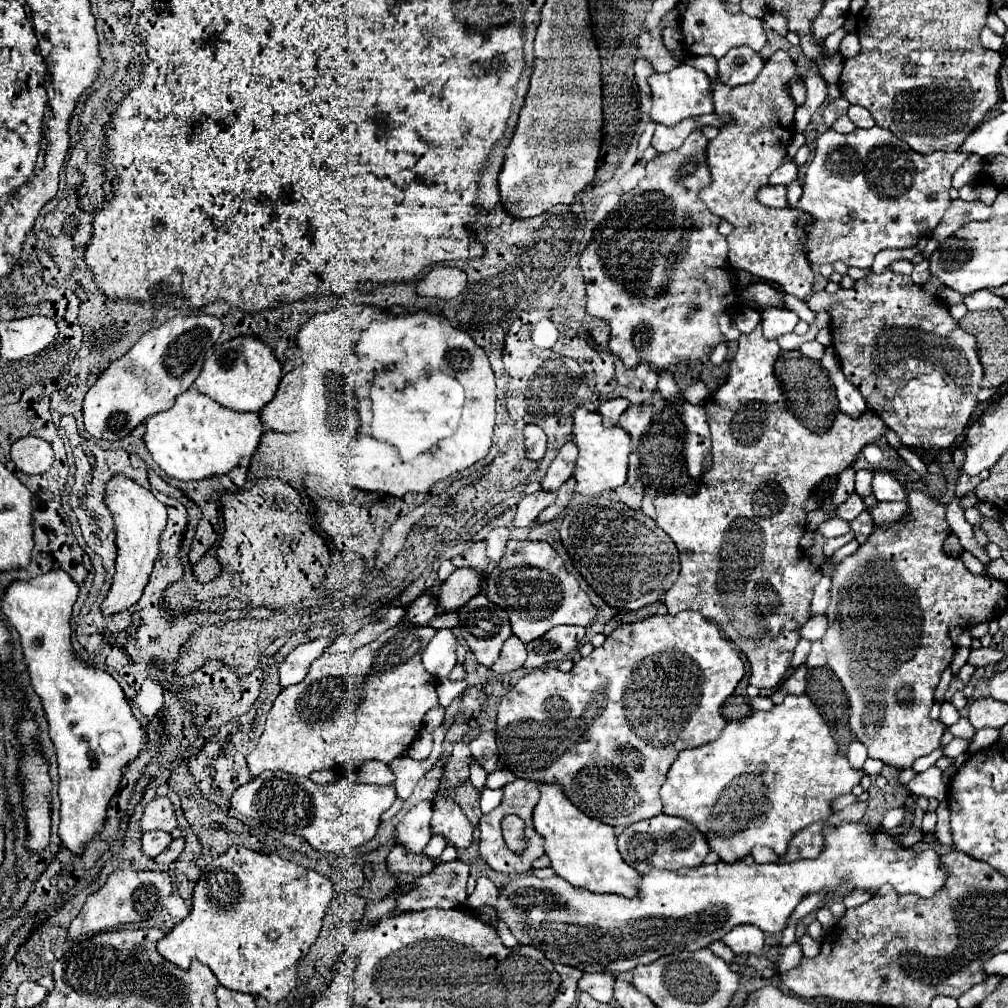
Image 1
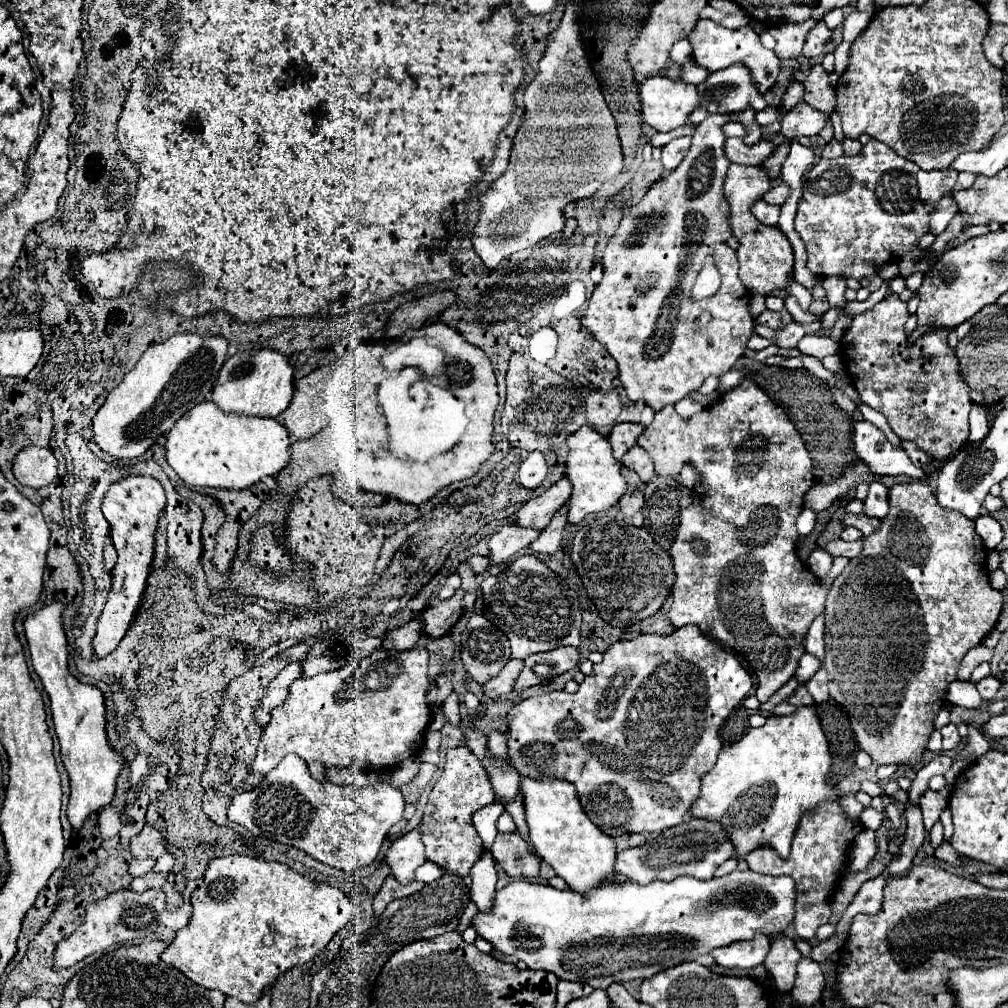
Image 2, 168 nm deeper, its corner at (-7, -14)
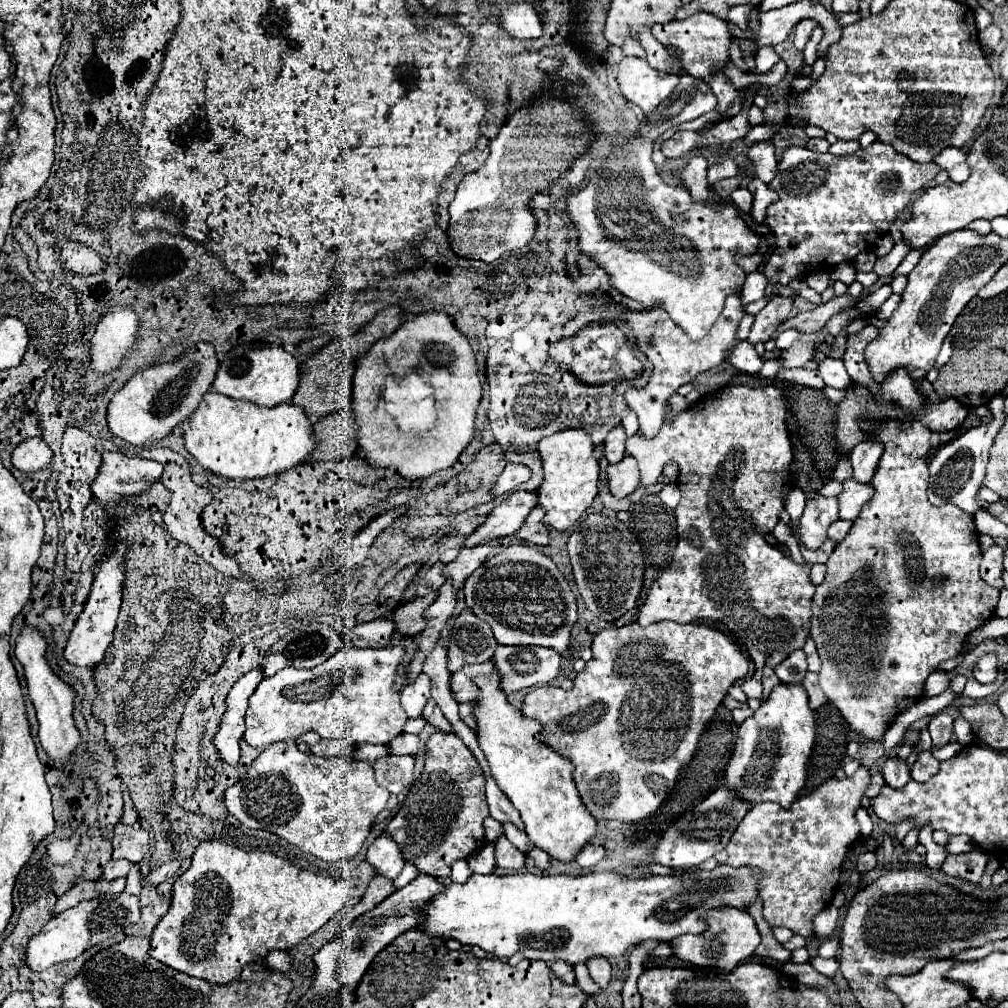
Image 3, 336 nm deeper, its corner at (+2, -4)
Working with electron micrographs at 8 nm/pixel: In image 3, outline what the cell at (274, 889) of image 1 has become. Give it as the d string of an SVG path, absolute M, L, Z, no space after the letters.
M222 840L200 842L192 856L192 866L174 882L170 910L150 936L150 956L178 972L208 980L210 984L230 984L240 978L244 964L264 958L270 950L296 946L320 930L342 906L344 890L334 878L298 870L288 860L270 852L244 852Z

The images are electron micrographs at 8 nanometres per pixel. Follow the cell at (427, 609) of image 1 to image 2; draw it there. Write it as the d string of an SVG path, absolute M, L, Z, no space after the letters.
M411 620L411 622L387 632L385 640L383 640L383 648L385 650L411 650L411 648L415 648L415 644L421 636L423 636L423 622Z

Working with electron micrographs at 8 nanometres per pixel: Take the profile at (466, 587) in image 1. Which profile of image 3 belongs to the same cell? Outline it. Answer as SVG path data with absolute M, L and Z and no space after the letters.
M430 592L428 596L424 598L414 598L406 604L400 604L392 618L394 618L394 624L398 626L398 634L402 636L410 636L414 638L416 634L420 634L426 626L426 620L424 620L424 610L436 600L436 594Z

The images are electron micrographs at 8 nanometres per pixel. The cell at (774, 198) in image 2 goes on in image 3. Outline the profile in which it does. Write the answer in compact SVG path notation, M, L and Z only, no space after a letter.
M754 178L750 184L748 184L748 190L752 192L752 210L750 210L750 216L754 222L762 224L764 218L766 218L766 208L778 198L778 194L774 190L770 190L762 180Z

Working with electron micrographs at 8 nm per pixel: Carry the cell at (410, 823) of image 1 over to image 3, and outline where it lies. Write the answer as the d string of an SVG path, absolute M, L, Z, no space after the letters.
M386 834L376 838L370 844L370 848L366 852L366 862L372 864L378 874L382 874L384 878L390 878L390 880L394 880L402 872L402 866L404 866L402 852L398 850L396 842L392 838L388 838Z

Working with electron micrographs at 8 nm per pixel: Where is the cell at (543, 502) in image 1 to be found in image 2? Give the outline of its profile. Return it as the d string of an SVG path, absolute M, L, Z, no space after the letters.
M505 524L489 540L493 564L499 564L499 562L511 558L515 552L527 548L533 540L539 538L539 534L541 534L541 530L537 530L537 528L515 528L515 524Z

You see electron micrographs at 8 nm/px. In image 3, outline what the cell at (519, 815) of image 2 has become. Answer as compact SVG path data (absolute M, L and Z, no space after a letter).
M534 848L534 850L528 852L528 856L534 860L534 864L536 864L538 870L548 872L548 868L550 868L550 856L548 856L544 850L540 850L540 848L536 850L536 848Z

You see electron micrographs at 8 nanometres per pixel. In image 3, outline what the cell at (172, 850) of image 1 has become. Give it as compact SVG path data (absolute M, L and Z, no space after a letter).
M118 878L118 880L112 880L112 882L106 882L106 880L80 882L70 892L66 892L64 896L58 898L52 916L56 916L56 914L60 914L60 912L64 912L64 910L68 910L72 906L76 906L82 900L94 900L100 894L108 894L108 892L120 894L120 892L124 892L124 886L126 886L126 878Z

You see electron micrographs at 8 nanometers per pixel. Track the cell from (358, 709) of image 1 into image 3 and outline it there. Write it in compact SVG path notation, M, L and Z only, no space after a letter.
M344 646L320 666L314 666L310 670L284 668L276 676L264 678L258 684L256 692L250 696L244 740L254 748L264 748L272 742L292 740L308 730L316 730L322 738L340 738L348 744L390 744L390 740L404 730L404 724L408 720L406 712L400 706L400 694L392 688L396 668L402 662L404 654L406 652L400 646L386 646L378 650Z

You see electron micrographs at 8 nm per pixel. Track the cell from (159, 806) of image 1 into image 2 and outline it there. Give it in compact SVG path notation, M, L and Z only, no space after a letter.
M145 824L141 834L131 840L131 852L135 858L147 858L147 856L159 858L161 854L165 854L165 850L167 842L163 838L163 832L151 824Z

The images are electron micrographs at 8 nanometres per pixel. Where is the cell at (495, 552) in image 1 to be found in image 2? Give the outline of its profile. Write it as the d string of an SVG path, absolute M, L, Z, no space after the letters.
M471 556L469 562L471 562L475 574L479 574L479 576L491 568L491 560L487 560L487 556Z

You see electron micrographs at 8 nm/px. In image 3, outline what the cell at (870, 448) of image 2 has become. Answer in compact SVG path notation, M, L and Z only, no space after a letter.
M874 440L860 442L852 448L850 460L852 460L852 478L860 484L868 484L872 480L872 474L876 470L876 464L882 456L882 446Z

